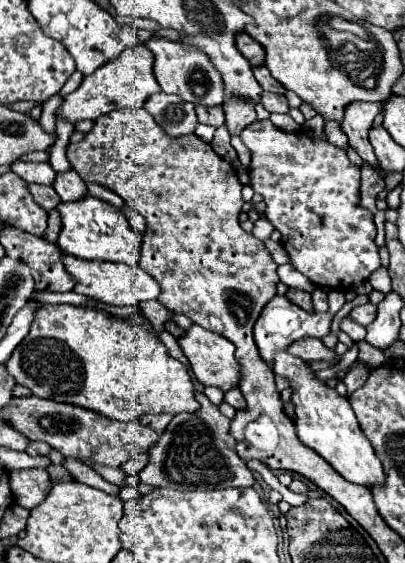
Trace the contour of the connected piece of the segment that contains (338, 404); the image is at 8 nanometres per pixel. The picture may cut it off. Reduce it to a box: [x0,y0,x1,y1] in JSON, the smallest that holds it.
[273,352,385,490]

